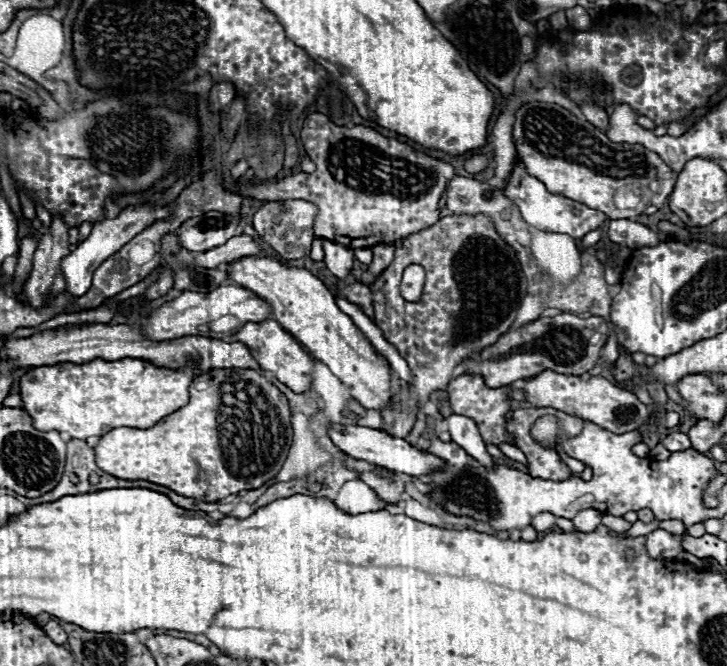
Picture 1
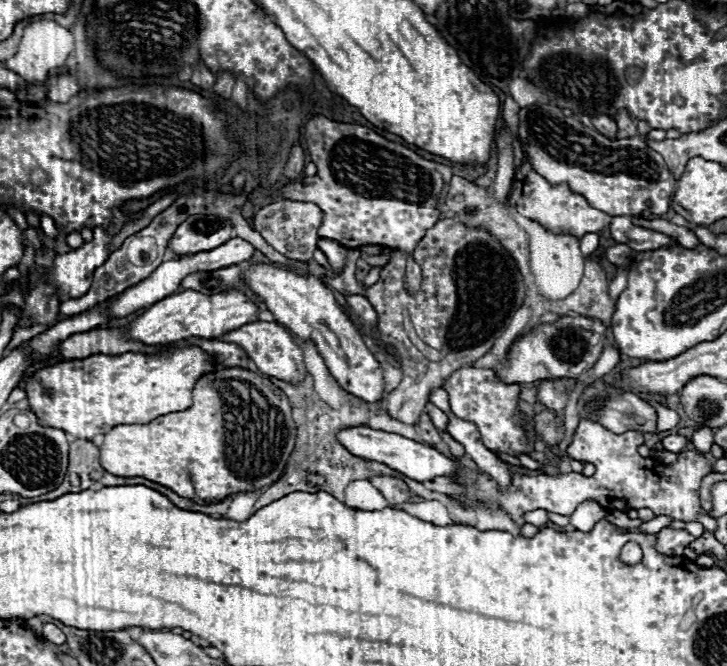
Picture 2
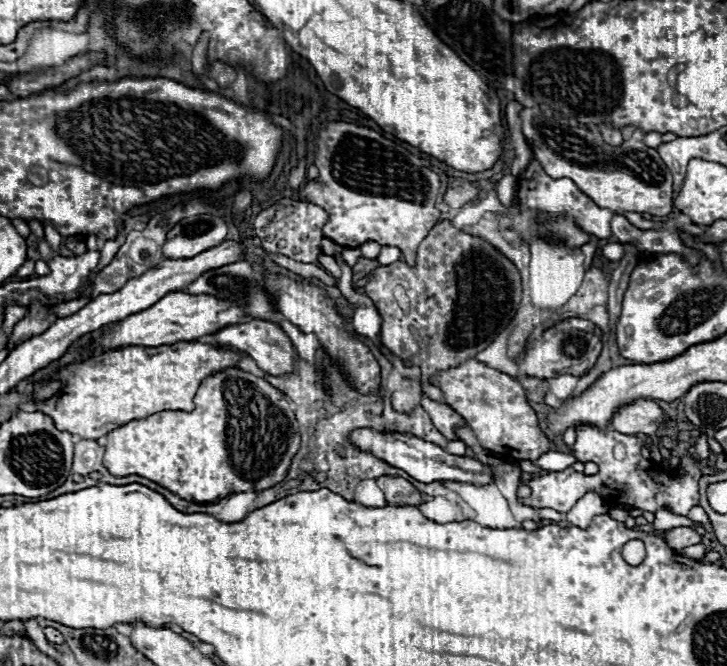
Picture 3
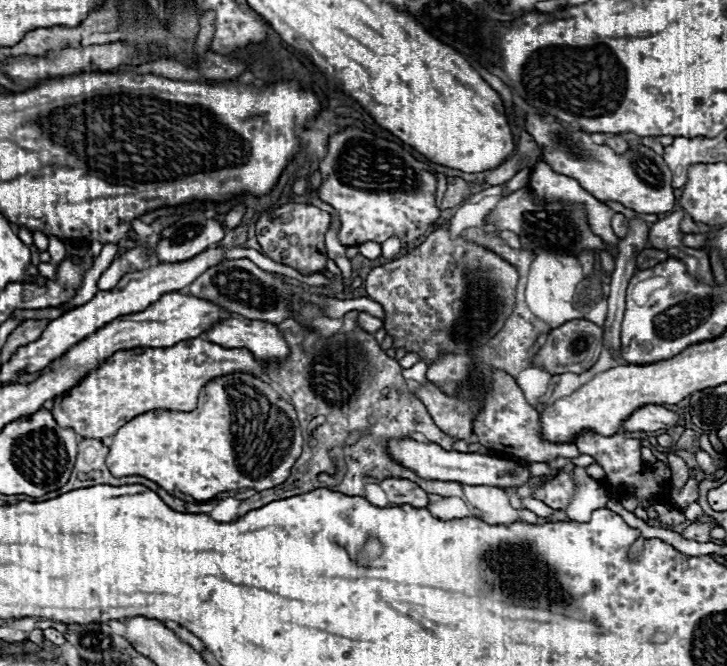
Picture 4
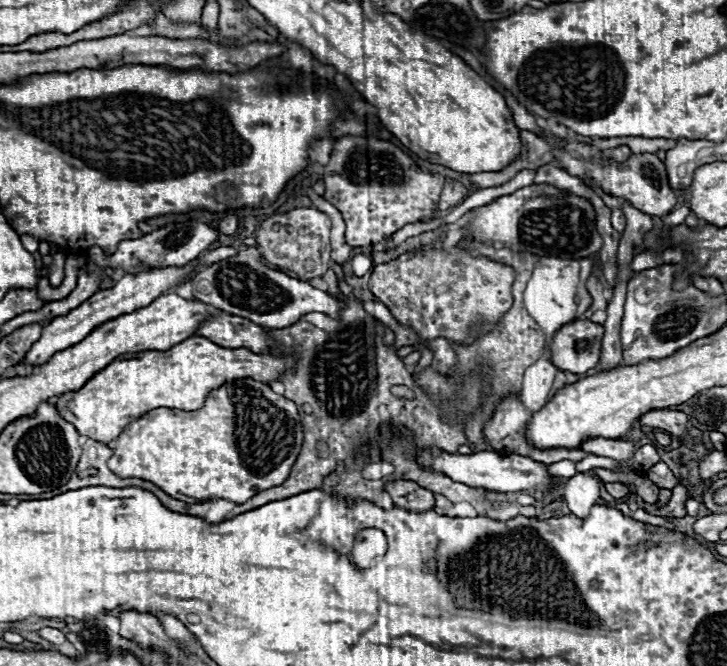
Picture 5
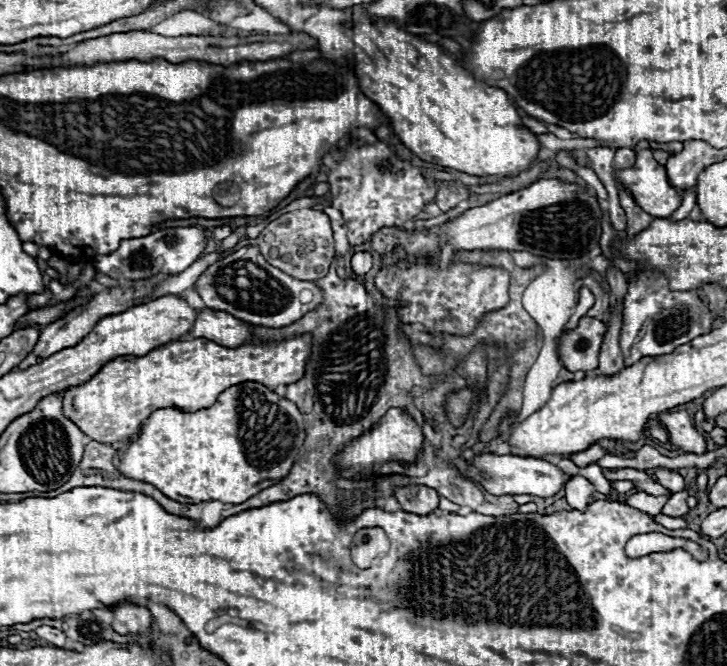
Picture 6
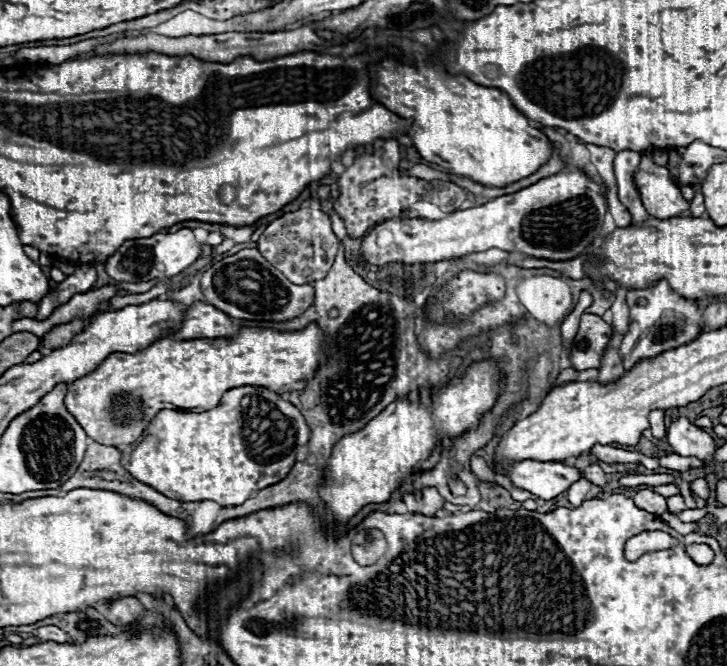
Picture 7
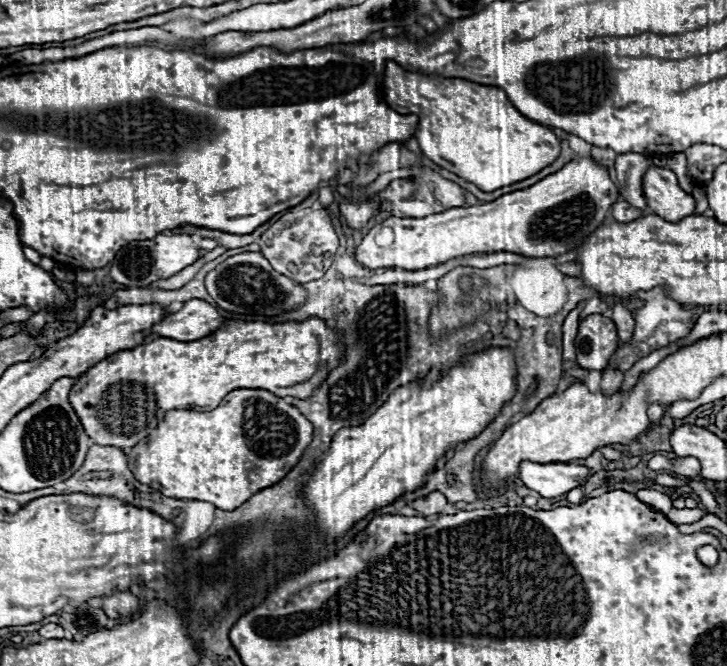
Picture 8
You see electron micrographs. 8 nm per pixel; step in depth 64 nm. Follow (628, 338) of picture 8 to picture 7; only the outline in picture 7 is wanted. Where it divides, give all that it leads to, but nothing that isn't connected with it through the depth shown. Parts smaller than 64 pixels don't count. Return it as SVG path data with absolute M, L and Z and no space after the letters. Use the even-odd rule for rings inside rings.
M618 288L616 290L616 300L612 302L612 308L610 308L614 312L612 326L614 326L614 332L618 336L624 336L628 332L628 326L630 326L630 308L626 306L626 292L628 290Z

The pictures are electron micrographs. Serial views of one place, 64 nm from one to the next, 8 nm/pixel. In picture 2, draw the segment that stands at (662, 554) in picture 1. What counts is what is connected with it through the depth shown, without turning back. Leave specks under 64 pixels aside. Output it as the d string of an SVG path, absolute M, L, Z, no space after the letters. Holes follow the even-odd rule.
M664 528L656 534L658 542L656 548L662 550L662 554L678 554L682 556L682 550L688 548L696 538L686 532L686 530L672 530L672 528Z

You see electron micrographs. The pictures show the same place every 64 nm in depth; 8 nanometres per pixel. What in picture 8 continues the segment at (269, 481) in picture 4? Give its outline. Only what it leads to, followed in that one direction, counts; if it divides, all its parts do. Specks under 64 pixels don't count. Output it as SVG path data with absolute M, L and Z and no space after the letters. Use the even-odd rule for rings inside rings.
M232 390L232 392L220 402L220 406L214 408L214 410L210 410L210 412L196 412L196 410L186 410L186 408L182 408L182 410L170 410L170 412L166 414L166 418L158 424L158 428L150 432L146 446L144 446L144 448L138 452L138 456L136 456L136 466L132 468L132 472L134 472L136 480L140 480L142 484L148 484L150 488L162 492L164 496L178 498L178 500L202 500L202 502L214 504L214 506L220 508L220 510L230 512L230 510L242 506L242 502L246 502L246 500L248 500L252 494L256 494L258 490L264 490L266 486L272 486L274 482L282 480L282 478L292 470L292 466L300 460L302 450L306 450L306 446L308 446L310 442L312 442L312 424L310 424L308 418L304 418L304 416L300 414L300 410L298 410L296 406L286 404L282 398L274 396L274 394L268 392L268 390Z

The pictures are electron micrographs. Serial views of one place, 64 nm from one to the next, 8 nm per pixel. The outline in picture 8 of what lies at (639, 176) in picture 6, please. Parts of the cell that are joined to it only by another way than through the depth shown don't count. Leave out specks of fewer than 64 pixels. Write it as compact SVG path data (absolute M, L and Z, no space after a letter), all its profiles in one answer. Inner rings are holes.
M652 166L644 176L644 196L648 208L666 218L668 222L678 222L684 216L696 212L696 200L692 194L686 194L676 180L676 174L668 168Z

